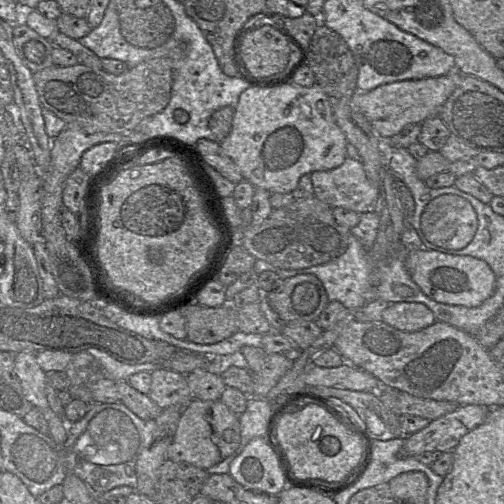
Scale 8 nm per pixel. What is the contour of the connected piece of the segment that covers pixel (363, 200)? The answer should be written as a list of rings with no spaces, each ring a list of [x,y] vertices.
[[[347,157],[339,167],[311,173],[311,181],[314,196],[331,208],[378,211],[379,187],[369,181],[360,161]]]

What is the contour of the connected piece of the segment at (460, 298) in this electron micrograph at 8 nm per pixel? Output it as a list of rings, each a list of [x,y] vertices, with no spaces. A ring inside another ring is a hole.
[[[420,249],[407,253],[405,266],[412,280],[429,298],[443,304],[477,307],[495,291],[497,276],[483,260]]]

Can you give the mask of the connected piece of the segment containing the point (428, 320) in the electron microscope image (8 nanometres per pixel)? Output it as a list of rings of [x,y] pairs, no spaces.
[[[416,302],[390,303],[382,313],[382,322],[403,332],[417,332],[435,323],[433,312]]]

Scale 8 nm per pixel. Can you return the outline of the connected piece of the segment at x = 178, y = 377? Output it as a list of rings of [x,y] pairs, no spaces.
[[[157,369],[151,372],[151,386],[148,396],[161,408],[186,405],[191,392],[186,376],[171,369]]]

